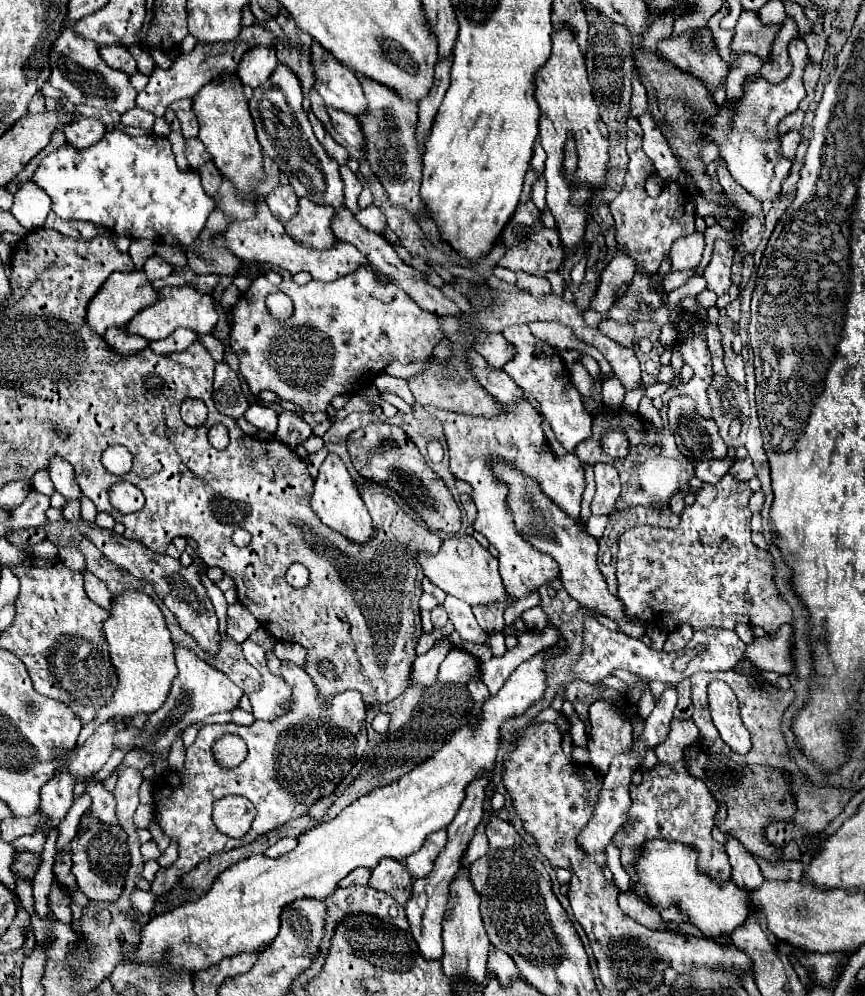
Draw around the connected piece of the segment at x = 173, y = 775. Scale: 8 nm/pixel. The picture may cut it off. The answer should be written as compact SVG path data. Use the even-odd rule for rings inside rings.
M284 660L280 674L294 692L292 708L288 714L280 716L274 722L256 720L252 726L202 726L196 742L186 750L184 772L168 772L164 778L156 780L154 818L158 820L162 830L180 844L178 860L170 868L162 868L156 873L150 887L156 896L170 891L184 872L190 872L202 858L208 858L214 852L244 846L260 834L266 834L268 830L274 830L292 818L308 814L310 806L318 798L336 790L336 786L364 752L368 742L364 728L366 704L360 692L346 690L344 694L332 698L330 706L324 706L312 680L298 664ZM224 734L238 734L248 746L246 760L232 770L220 768L210 748L212 742ZM226 794L246 796L258 810L252 828L240 840L218 832L212 822L212 804Z

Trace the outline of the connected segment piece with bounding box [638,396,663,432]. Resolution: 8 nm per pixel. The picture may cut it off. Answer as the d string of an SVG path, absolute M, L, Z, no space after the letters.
M646 396L640 401L638 412L652 424L658 432L662 431L662 419L658 410L652 405L652 400Z

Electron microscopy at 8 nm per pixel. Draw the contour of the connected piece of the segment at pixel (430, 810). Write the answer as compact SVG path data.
M542 650L536 658L520 664L502 690L484 704L476 726L460 728L432 758L418 764L400 780L358 798L334 820L302 832L298 846L286 856L268 858L260 854L240 860L220 874L200 898L184 902L162 916L154 916L142 928L142 942L132 960L164 960L174 970L196 972L244 950L264 950L280 930L282 910L294 900L326 900L354 868L372 868L380 858L402 860L420 850L428 834L450 826L464 800L468 782L480 774L492 774L500 724L524 714L530 704L542 698L546 688L542 666L546 658L548 650Z

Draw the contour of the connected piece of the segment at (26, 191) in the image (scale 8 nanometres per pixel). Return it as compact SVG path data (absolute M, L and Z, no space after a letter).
M24 182L22 188L14 194L14 204L12 204L10 214L26 230L34 230L34 228L44 226L48 212L50 212L48 196L38 186L32 186L32 182Z

